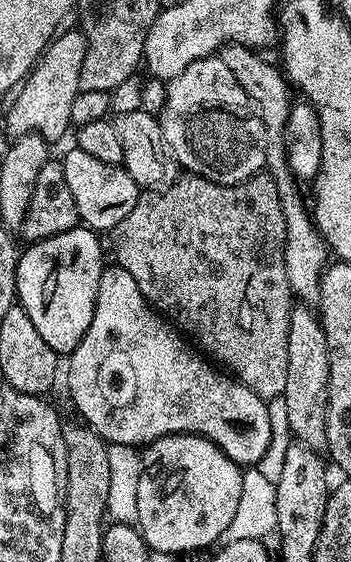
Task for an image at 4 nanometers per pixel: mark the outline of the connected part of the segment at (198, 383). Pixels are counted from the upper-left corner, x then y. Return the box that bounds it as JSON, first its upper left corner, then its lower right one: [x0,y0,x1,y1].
[67,262,271,466]

